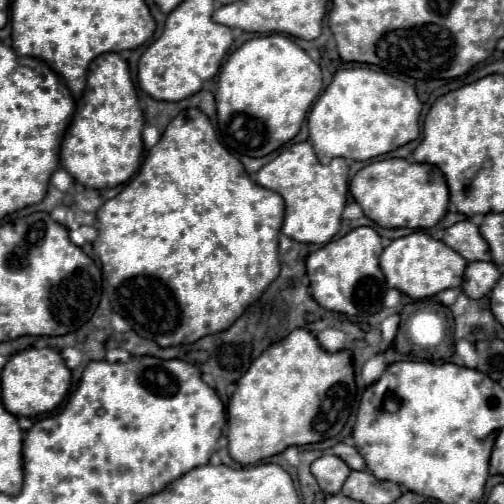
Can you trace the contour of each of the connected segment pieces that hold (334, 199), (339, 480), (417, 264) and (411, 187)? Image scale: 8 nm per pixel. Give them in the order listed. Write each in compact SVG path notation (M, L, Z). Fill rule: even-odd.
M298 142L282 150L256 174L256 182L274 190L284 198L286 214L282 234L296 242L326 244L340 228L340 214L346 204L348 192L348 164L344 158L334 158L330 164L320 164L310 142Z
M324 454L312 462L312 474L318 480L324 494L338 494L344 486L344 480L350 476L350 468L334 454Z
M412 232L408 236L392 240L390 246L384 248L380 256L380 268L386 276L388 288L396 288L410 298L420 300L434 296L446 288L460 288L466 260L444 242L428 236L426 232Z
M386 158L364 166L352 178L350 192L364 214L382 228L428 230L436 226L448 210L448 186L444 174L432 164L416 164L404 158Z

